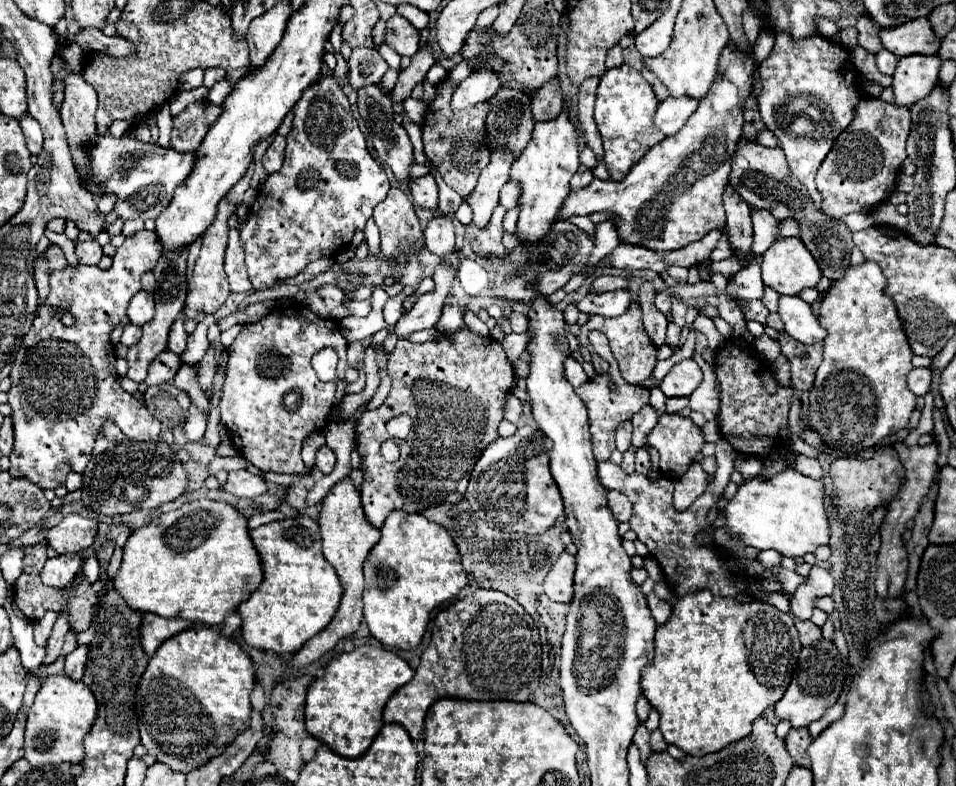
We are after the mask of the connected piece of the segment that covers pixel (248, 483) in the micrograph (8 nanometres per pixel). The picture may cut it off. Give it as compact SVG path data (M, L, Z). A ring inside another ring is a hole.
M238 470L228 474L224 490L238 498L252 498L252 496L262 496L264 492L268 492L268 486L260 476L254 476L248 470Z

